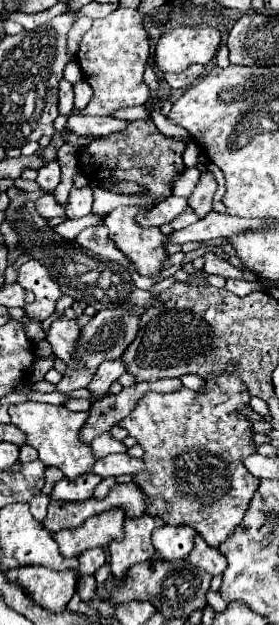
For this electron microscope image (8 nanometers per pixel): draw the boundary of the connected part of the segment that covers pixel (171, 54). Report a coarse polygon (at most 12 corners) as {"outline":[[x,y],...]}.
{"outline":[[179,25],[163,33],[155,65],[177,73],[207,65],[221,43],[213,25]]}

